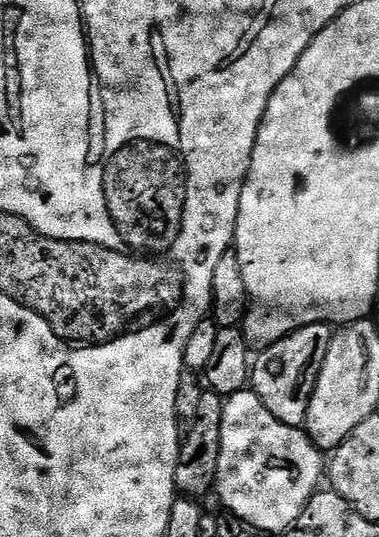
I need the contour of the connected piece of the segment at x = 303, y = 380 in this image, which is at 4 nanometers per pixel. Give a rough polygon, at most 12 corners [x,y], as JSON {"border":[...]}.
{"border":[[330,323],[262,348],[250,390],[302,428],[329,353]]}

